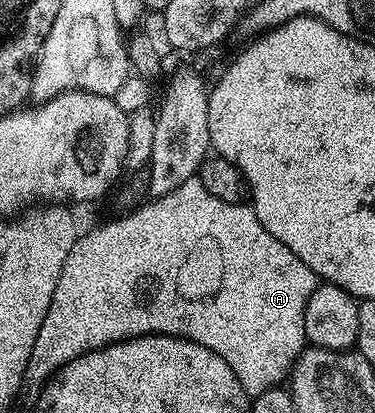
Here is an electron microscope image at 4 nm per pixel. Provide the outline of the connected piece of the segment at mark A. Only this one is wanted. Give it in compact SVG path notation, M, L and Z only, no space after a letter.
M197 177L190 178L180 188L168 192L163 198L154 198L131 210L125 216L118 216L115 222L106 222L99 230L91 234L83 233L78 243L68 252L68 260L64 260L64 268L60 272L60 280L56 280L56 292L52 292L52 304L48 304L48 316L44 316L44 324L40 324L40 333L36 336L36 344L32 344L32 356L28 356L28 368L24 379L25 389L33 392L41 391L43 385L50 381L58 373L64 364L76 360L93 350L99 350L105 346L111 346L117 342L126 342L129 338L143 338L149 334L167 334L173 338L187 338L190 342L200 344L228 364L232 372L236 372L236 380L244 388L244 392L251 396L257 396L269 390L281 387L287 381L288 375L294 369L294 361L300 357L304 347L307 345L305 334L304 316L305 308L308 305L309 297L320 285L318 275L300 260L272 232L260 224L253 205L224 204L224 200L216 200L208 188L198 181Z

